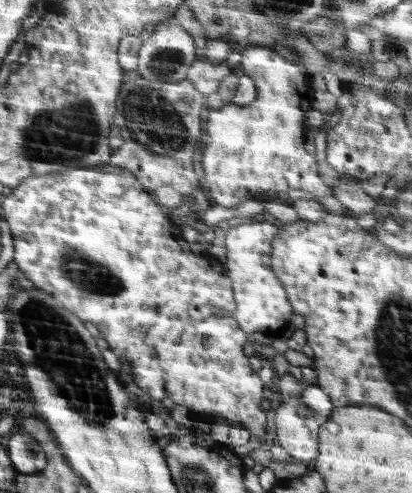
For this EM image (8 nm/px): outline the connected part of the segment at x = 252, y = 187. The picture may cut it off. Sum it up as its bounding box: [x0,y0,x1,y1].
[199,46,335,208]

